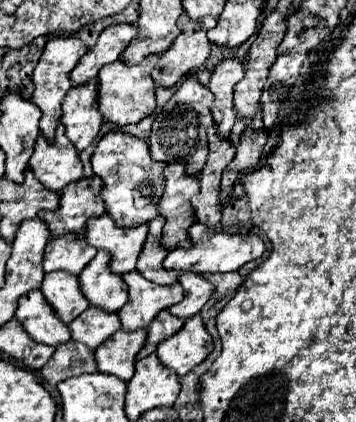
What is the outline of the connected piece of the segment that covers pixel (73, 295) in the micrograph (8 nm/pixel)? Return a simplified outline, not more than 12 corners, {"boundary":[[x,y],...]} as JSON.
{"boundary":[[47,273],[41,291],[63,323],[89,307],[77,275]]}

